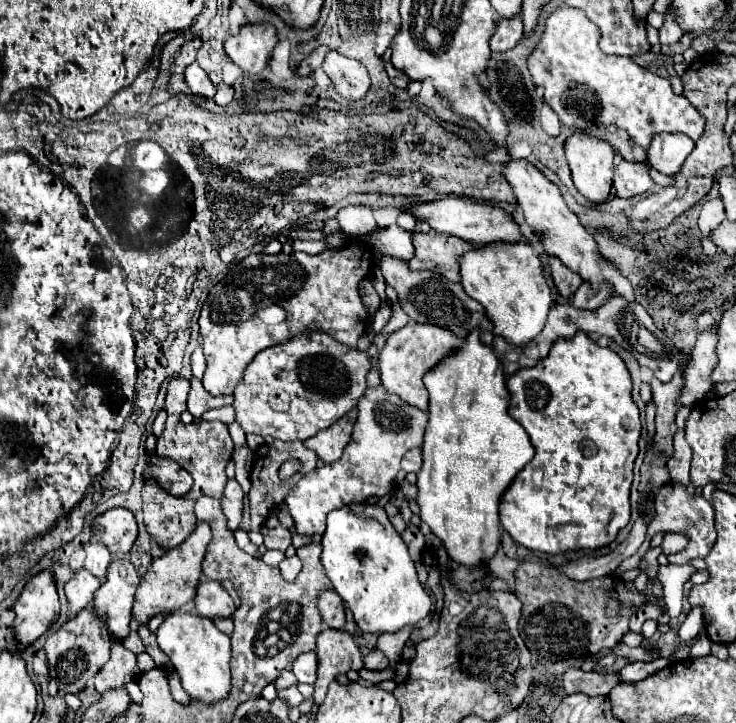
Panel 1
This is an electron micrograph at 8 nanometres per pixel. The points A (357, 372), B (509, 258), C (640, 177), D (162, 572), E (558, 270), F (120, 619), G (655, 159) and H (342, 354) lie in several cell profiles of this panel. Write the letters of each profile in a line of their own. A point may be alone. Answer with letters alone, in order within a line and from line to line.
A H
B
C
D
E
F
G

